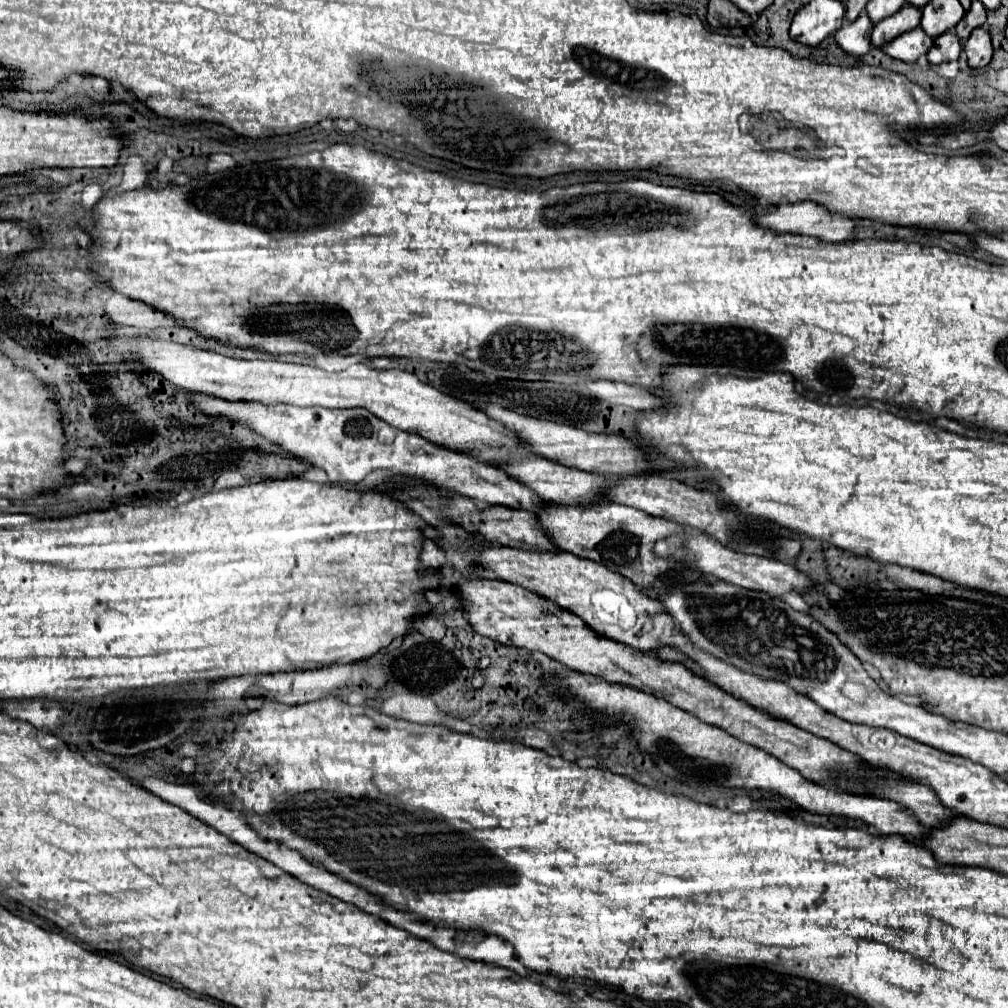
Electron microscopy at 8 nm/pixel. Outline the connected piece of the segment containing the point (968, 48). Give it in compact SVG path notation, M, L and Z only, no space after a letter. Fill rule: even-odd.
M978 27L972 31L972 35L968 37L964 51L968 55L968 65L970 67L986 67L992 59L992 43L990 43L990 35Z

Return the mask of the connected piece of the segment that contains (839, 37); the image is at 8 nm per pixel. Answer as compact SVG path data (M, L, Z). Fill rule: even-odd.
M862 11L862 15L854 23L844 23L836 31L834 39L848 55L860 59L870 51L870 31L872 31L872 21Z

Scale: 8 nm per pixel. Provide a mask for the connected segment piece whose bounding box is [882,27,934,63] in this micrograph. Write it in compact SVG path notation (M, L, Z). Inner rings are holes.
M920 27L896 37L894 41L882 45L882 51L894 59L914 63L920 55L926 55L928 49L934 45L934 39L930 39Z

